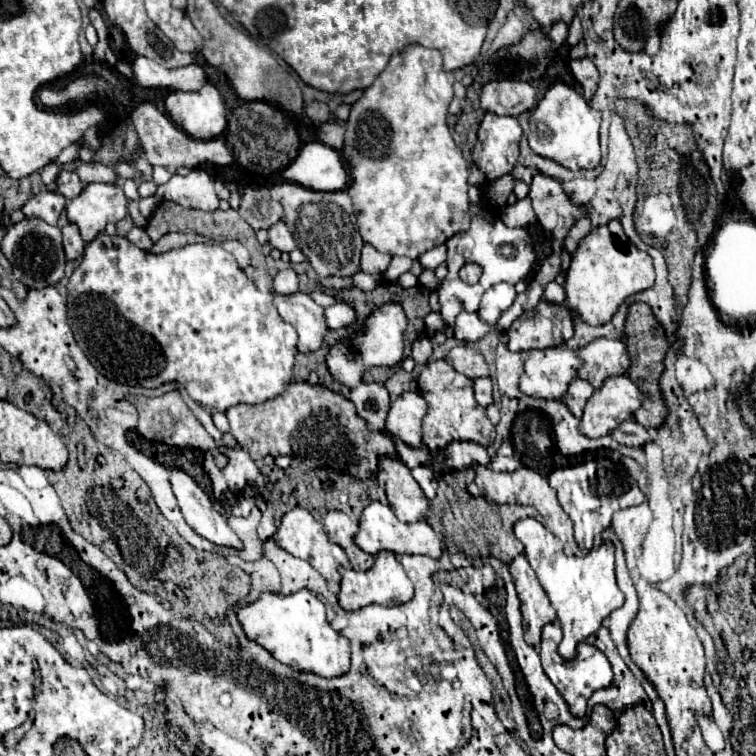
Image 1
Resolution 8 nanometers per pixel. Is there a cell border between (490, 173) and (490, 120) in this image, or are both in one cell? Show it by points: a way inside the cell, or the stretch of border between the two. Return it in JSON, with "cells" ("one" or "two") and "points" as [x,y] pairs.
{"cells":"one","points":[[499,147]]}

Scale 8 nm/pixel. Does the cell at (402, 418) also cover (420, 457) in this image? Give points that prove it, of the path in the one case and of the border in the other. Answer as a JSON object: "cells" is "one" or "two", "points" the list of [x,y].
{"cells":"two","points":[[393,437],[400,439],[402,442],[404,442],[404,444],[407,444],[409,447],[412,448],[421,448],[423,446]]}

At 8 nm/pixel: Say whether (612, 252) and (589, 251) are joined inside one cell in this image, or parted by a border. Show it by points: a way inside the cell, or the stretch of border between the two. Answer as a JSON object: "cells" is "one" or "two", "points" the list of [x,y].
{"cells":"one","points":[[599,257]]}

